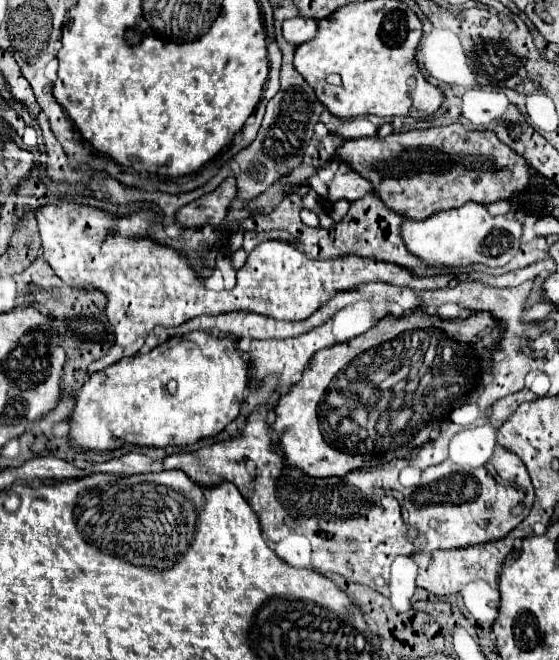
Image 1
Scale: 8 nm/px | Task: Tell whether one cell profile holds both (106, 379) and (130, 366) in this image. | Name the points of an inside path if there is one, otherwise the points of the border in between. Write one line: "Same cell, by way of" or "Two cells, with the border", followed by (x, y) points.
Same cell, by way of (121, 379)

